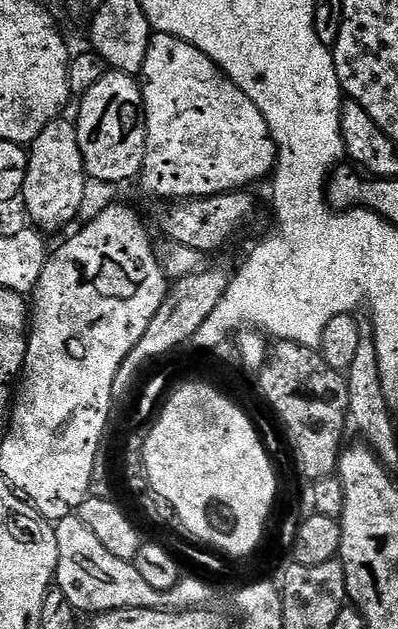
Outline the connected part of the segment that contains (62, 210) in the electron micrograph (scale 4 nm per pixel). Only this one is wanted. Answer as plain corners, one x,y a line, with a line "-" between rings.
59,121
49,124
29,144
27,176
21,192
21,203
27,206
32,221
36,223
32,224
44,232
55,231
73,222
83,203
83,160
79,158
79,148
72,132
68,128
66,131
61,124

